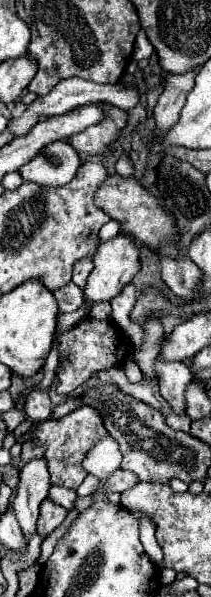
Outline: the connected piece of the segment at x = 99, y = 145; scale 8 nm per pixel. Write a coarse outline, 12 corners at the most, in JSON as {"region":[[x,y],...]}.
{"region":[[103,102],[99,124],[67,138],[79,154],[111,154],[127,112]]}

